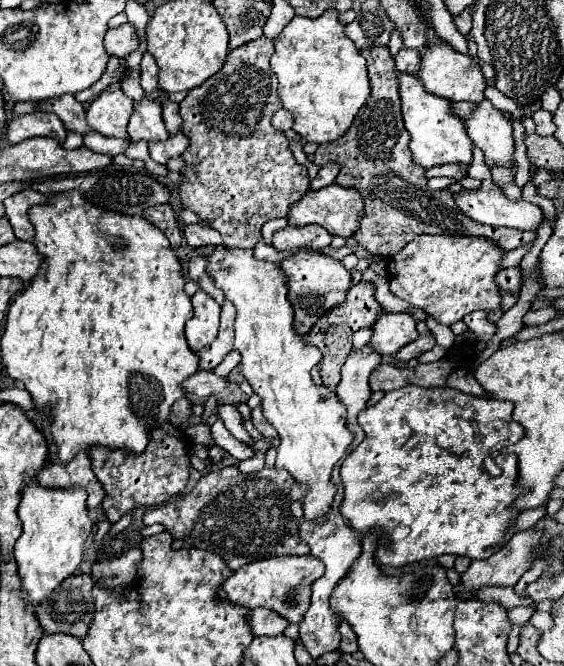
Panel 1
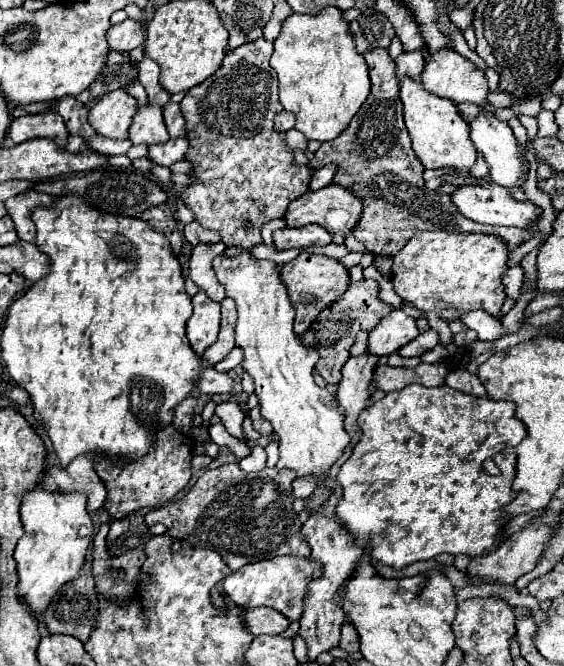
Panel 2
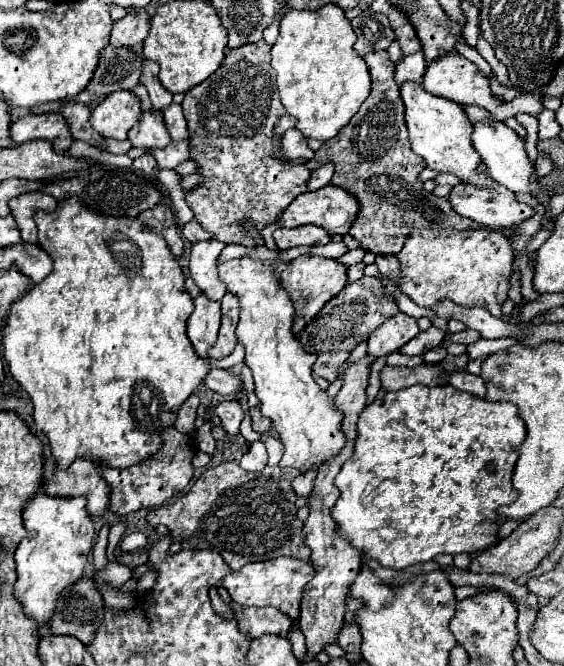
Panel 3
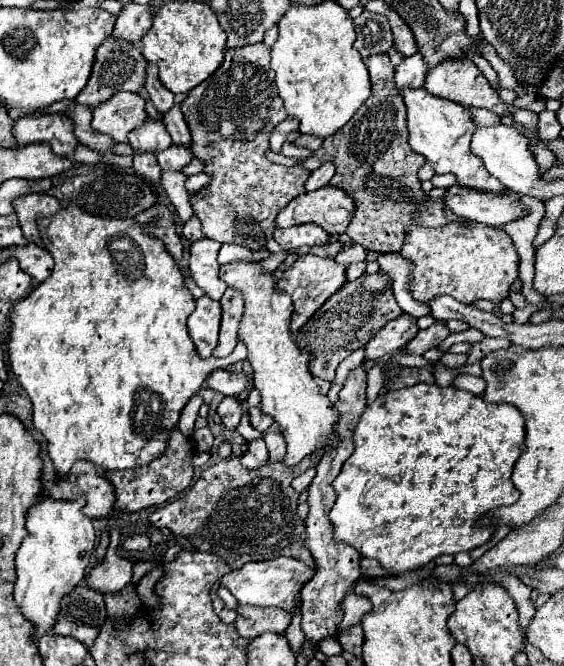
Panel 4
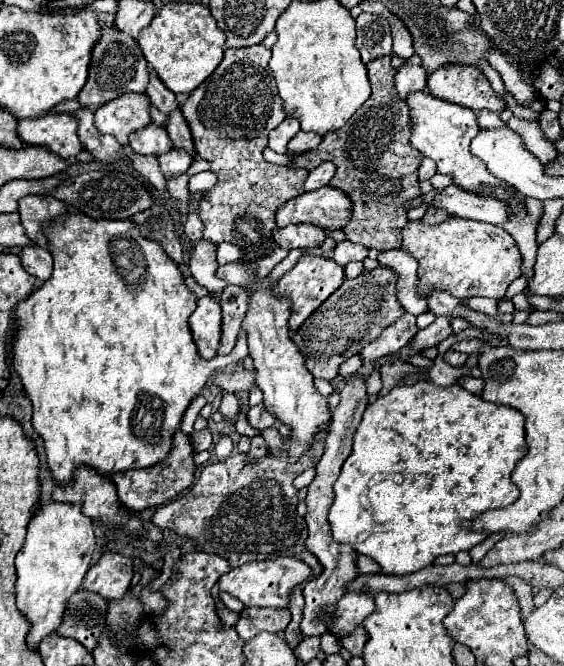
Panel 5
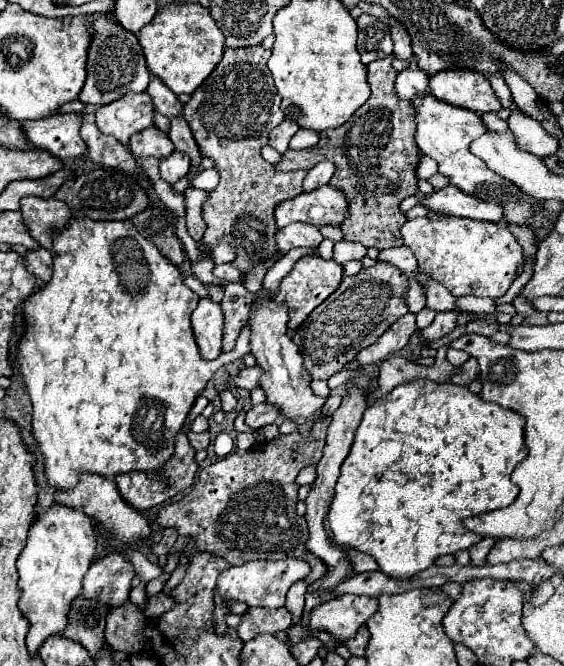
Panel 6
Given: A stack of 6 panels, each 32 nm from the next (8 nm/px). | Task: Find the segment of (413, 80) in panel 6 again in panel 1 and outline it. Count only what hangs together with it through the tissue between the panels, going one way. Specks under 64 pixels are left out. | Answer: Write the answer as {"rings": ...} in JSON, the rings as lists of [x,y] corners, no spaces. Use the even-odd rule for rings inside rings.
{"rings":[[[406,46],[400,48],[400,52],[394,56],[394,60],[396,60],[396,70],[398,72],[412,72],[412,74],[416,74],[418,68],[420,68],[420,52],[410,50]]]}

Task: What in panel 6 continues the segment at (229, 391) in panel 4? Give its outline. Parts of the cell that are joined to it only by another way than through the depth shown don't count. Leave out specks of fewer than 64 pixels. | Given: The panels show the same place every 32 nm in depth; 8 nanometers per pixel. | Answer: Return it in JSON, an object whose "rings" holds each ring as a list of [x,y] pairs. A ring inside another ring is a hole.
{"rings":[[[242,366],[238,370],[236,376],[230,378],[230,382],[226,382],[228,388],[242,388],[242,390],[254,390],[258,386],[258,378],[260,378],[260,368],[246,368]]]}

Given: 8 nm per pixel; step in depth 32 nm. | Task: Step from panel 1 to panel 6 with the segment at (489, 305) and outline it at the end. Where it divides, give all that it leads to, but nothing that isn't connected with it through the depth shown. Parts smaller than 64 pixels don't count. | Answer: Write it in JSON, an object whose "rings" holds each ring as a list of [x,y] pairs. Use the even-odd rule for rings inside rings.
{"rings":[[[416,218],[402,226],[404,246],[412,250],[420,272],[444,284],[452,296],[504,296],[510,284],[522,274],[524,254],[516,238],[502,226],[470,218]]]}

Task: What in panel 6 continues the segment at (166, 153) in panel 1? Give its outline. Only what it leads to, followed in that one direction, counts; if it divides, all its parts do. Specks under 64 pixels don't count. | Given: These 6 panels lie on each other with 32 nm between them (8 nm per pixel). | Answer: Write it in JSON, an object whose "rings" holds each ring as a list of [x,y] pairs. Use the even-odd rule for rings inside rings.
{"rings":[[[174,150],[172,154],[168,154],[160,160],[160,176],[170,184],[180,180],[182,176],[186,176],[188,170],[190,170],[190,156],[184,152]]]}

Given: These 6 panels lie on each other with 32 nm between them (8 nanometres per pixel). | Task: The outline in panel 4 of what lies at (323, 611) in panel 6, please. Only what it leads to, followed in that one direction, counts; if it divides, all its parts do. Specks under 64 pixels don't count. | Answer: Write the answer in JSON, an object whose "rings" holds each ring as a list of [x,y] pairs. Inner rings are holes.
{"rings":[[[348,594],[342,604],[344,604],[344,620],[342,620],[340,628],[348,628],[352,624],[358,624],[362,614],[366,614],[370,610],[370,602],[366,598],[356,596],[356,594]]]}

